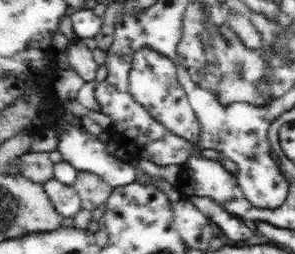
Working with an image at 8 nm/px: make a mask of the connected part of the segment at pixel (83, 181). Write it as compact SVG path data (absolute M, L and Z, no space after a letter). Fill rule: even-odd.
M81 171L73 184L85 210L95 210L107 202L114 189L99 175Z

